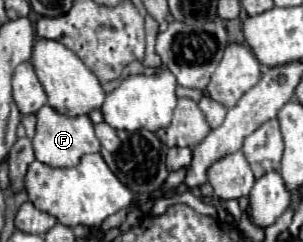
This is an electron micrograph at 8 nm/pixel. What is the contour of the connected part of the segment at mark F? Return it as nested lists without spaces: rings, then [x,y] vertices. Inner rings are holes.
[[[44,105],[38,113],[38,123],[36,123],[36,135],[32,139],[36,159],[50,165],[50,167],[74,167],[78,165],[80,157],[86,153],[98,153],[100,143],[94,135],[94,125],[88,115],[78,115],[78,117],[68,117],[58,111],[54,111],[50,105]]]

